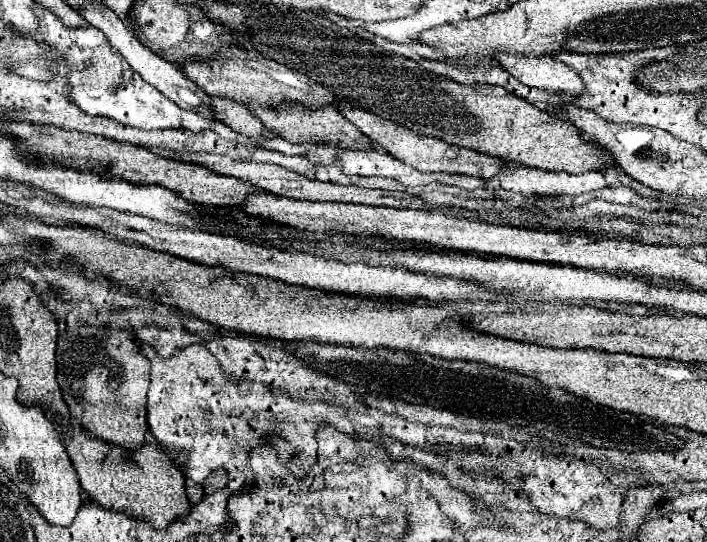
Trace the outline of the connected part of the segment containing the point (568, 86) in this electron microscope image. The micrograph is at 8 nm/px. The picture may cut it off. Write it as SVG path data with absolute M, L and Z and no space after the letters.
M496 54L500 66L530 88L546 90L548 94L580 96L584 92L582 78L552 56Z

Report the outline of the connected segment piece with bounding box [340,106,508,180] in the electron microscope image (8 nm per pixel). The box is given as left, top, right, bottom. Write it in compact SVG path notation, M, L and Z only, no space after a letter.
M340 106L340 112L346 120L350 120L362 134L366 134L372 142L376 142L378 146L382 146L388 154L392 154L394 158L410 164L412 168L420 170L420 172L446 172L446 174L466 174L466 176L474 176L474 178L482 178L482 180L490 180L492 176L498 174L498 170L506 168L508 164L502 162L500 158L492 158L480 152L472 152L468 148L458 148L458 146L450 146L438 138L430 138L430 136L418 136L412 130L384 120L376 114L358 110L358 108L348 108L348 106Z

